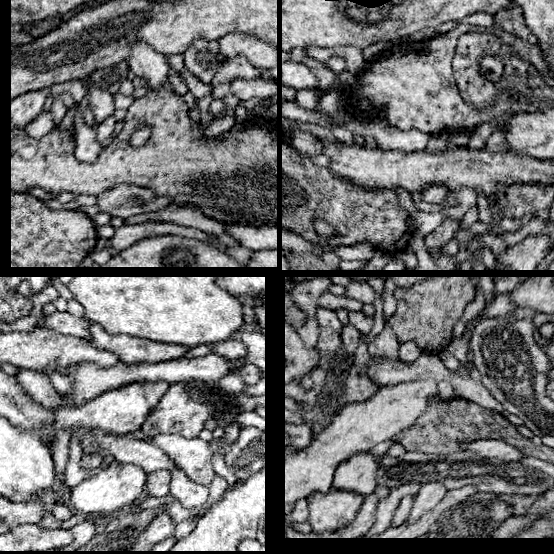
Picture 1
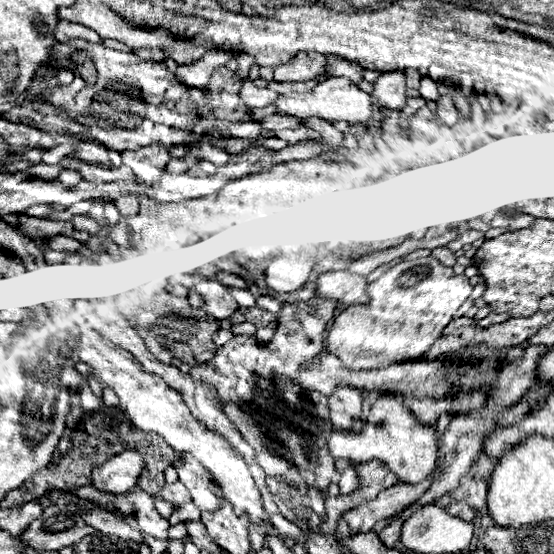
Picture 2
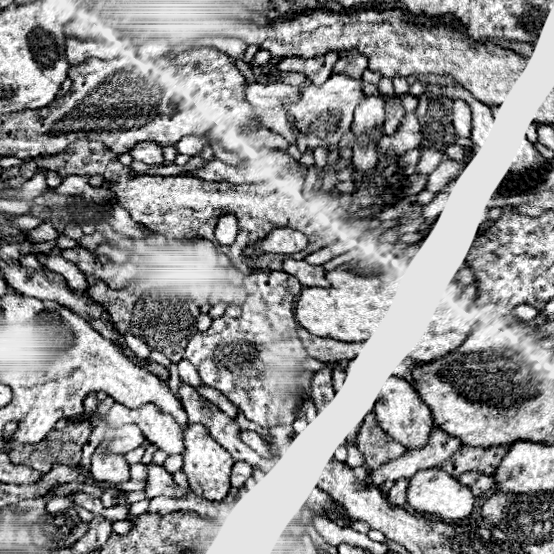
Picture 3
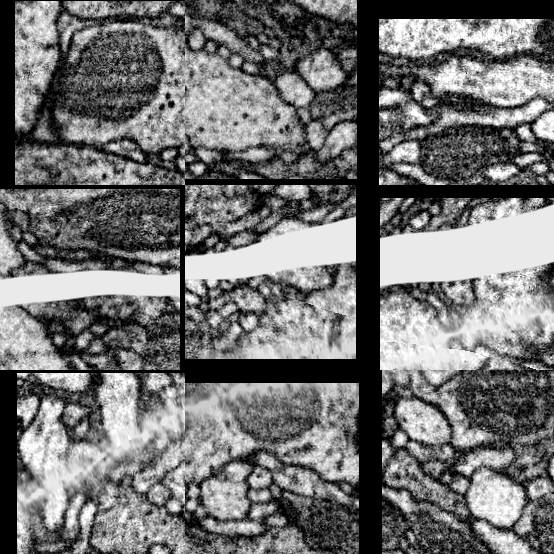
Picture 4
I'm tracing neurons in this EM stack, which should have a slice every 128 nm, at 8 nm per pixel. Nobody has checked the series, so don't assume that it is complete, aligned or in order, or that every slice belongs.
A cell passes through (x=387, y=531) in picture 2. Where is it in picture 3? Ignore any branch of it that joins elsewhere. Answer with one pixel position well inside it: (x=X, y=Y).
(x=398, y=496)

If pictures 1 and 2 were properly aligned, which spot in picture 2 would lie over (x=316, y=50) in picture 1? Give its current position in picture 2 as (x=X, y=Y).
(x=216, y=66)

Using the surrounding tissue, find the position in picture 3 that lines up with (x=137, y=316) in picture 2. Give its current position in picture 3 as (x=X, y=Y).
(x=129, y=310)

